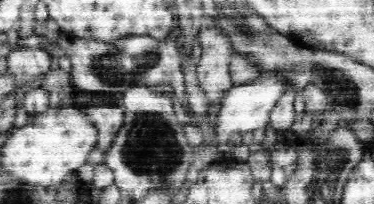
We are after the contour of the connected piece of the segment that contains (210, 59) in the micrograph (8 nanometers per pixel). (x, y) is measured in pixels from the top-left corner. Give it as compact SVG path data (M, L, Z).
M207 27L198 32L197 40L203 44L203 48L201 58L196 64L196 75L212 105L233 87L229 74L231 51L228 50L227 39L219 38L215 31Z

